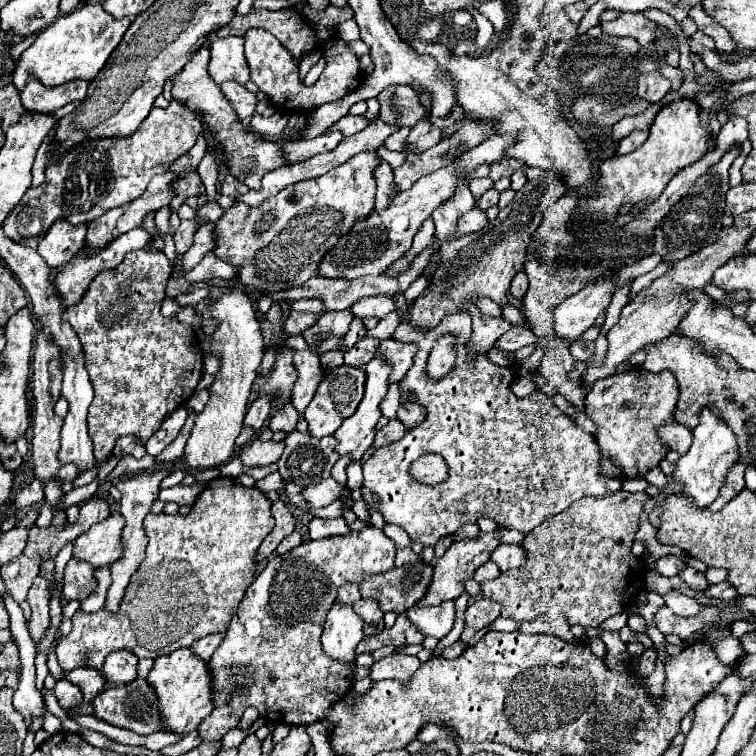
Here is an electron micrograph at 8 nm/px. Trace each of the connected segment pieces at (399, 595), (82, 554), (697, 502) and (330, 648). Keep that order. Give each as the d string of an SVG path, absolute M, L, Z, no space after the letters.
M418 560L416 564L406 564L402 568L392 568L364 578L360 584L360 594L362 598L376 600L384 612L402 614L426 594L430 576L432 566Z
M112 514L100 524L92 526L88 532L80 534L74 542L72 556L76 560L90 562L94 568L104 568L120 558L120 532L124 528L124 518Z
M710 408L702 410L700 424L692 430L692 434L694 434L694 440L692 440L690 450L678 458L676 470L668 478L682 486L678 496L690 498L696 508L708 508L718 498L718 490L724 484L726 470L734 462L738 462L738 444L730 428L720 418L716 418L710 412Z
M334 604L326 616L324 634L322 634L322 650L332 660L340 660L342 664L354 664L356 646L364 638L362 618L352 610L352 606Z

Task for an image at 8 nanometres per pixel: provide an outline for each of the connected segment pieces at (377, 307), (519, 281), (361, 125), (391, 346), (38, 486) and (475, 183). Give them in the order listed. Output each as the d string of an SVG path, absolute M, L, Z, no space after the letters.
M370 296L370 298L364 298L364 300L356 302L350 310L358 318L366 318L366 316L382 318L388 312L394 310L394 300L388 298L388 296Z
M520 270L514 278L512 278L512 286L510 286L510 294L516 296L516 298L522 298L524 292L528 288L528 280L526 280L526 274L524 270Z
M346 114L346 116L344 116L344 118L340 118L338 122L334 122L330 130L340 130L344 136L352 136L352 134L356 134L356 132L364 130L368 124L370 124L370 120L366 120L366 116L364 116L364 114L362 114L362 116Z
M382 340L380 350L384 358L392 364L392 376L390 382L400 382L408 368L412 366L414 354L416 354L416 344L402 344L398 340Z
M34 478L32 484L28 484L26 488L22 488L18 494L16 494L16 506L18 510L26 508L26 506L32 506L32 504L38 504L44 500L44 482Z
M474 178L474 180L468 182L468 186L470 186L470 190L474 192L476 198L480 198L488 188L492 188L492 184L494 184L494 182L492 182L490 178Z

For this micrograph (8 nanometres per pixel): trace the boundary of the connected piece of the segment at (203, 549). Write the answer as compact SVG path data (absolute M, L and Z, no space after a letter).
M234 478L212 480L188 516L180 514L148 514L144 518L144 530L148 536L146 558L138 572L132 574L126 594L120 602L120 610L110 614L106 610L86 614L78 610L72 618L72 632L62 636L56 644L56 656L62 670L74 670L80 666L102 668L104 658L114 650L130 650L138 658L160 658L172 654L178 648L190 646L194 640L226 632L230 618L240 604L244 590L250 586L256 574L254 554L260 542L272 532L274 516L270 512L270 500L258 488L246 488Z

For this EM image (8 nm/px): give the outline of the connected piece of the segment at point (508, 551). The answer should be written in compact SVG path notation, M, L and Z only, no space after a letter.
M500 544L500 548L492 552L490 560L496 562L502 572L506 572L510 568L520 568L526 558L524 558L524 550L516 548L516 544Z

